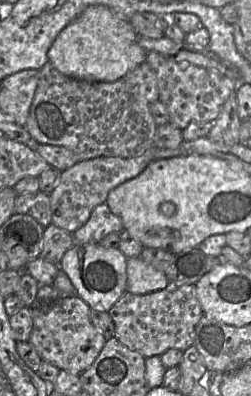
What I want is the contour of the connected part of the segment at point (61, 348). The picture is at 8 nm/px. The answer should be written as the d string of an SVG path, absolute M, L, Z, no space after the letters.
M77 295L61 297L55 302L36 303L30 308L33 328L28 342L43 361L74 374L81 374L93 364L107 340L92 324L91 308L83 299Z

